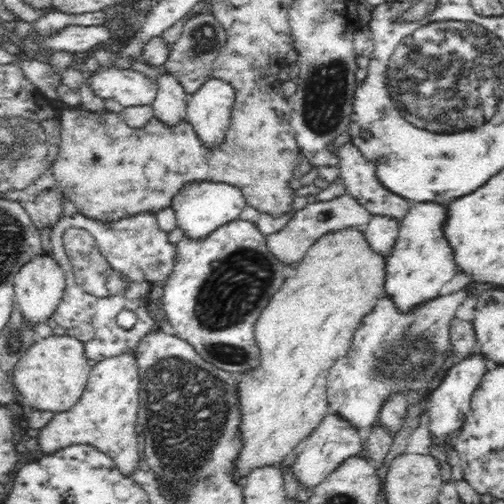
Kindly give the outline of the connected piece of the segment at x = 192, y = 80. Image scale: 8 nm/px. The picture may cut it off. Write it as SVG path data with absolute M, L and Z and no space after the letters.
M210 12L190 17L183 26L180 38L170 45L169 57L161 67L152 67L144 60L132 62L132 69L140 71L148 78L157 82L162 74L173 74L183 86L188 95L195 94L206 82L209 76L214 75L213 65L220 54L222 47L226 44L227 32L220 24L220 21Z

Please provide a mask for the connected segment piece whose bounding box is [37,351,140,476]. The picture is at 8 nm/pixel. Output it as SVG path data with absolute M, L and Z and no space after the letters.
M120 354L92 367L79 401L67 411L53 413L39 431L38 444L44 455L58 452L70 444L90 444L107 454L122 474L132 474L139 465L139 440L136 433L140 408L140 383L136 355Z

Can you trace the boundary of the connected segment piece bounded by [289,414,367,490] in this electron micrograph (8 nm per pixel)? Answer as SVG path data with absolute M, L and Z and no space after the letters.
M338 414L324 416L320 425L304 440L297 453L293 453L292 462L289 461L299 484L312 490L347 458L363 455L366 433L367 431L354 429Z

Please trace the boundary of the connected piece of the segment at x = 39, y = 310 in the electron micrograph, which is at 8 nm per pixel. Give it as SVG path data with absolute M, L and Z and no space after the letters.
M43 250L39 255L32 257L13 278L15 303L24 316L25 324L30 331L38 323L46 323L56 312L60 300L64 298L65 274L53 255L48 255Z

